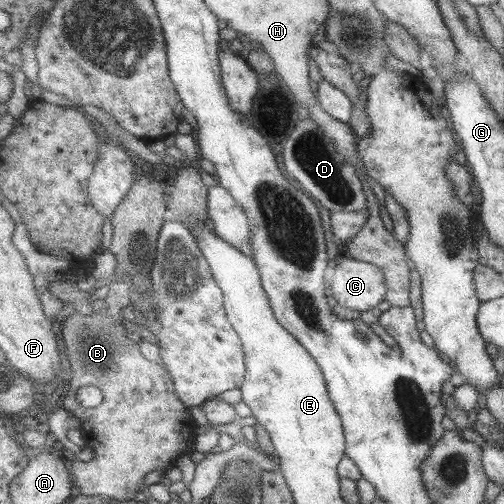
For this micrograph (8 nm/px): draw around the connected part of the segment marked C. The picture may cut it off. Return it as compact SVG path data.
M346 256L335 270L329 291L343 307L363 312L386 300L386 278L379 266Z

